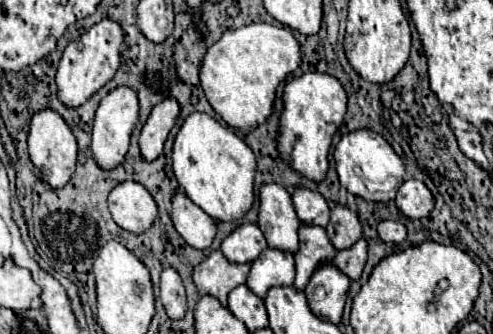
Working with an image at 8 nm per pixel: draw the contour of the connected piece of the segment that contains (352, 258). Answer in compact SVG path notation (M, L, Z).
M361 239L353 247L339 251L337 257L333 259L333 265L341 273L345 273L351 281L357 281L361 277L365 261L367 261L367 243L365 243L365 239Z

